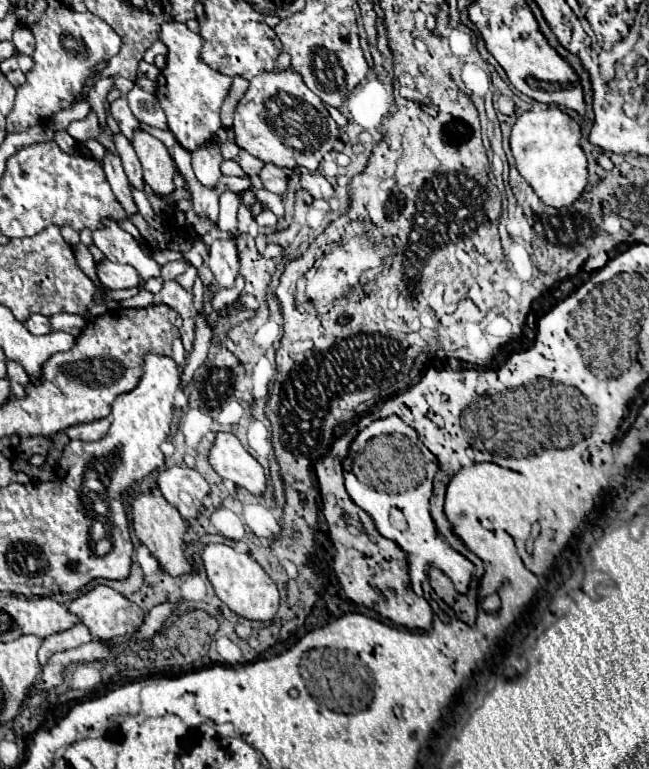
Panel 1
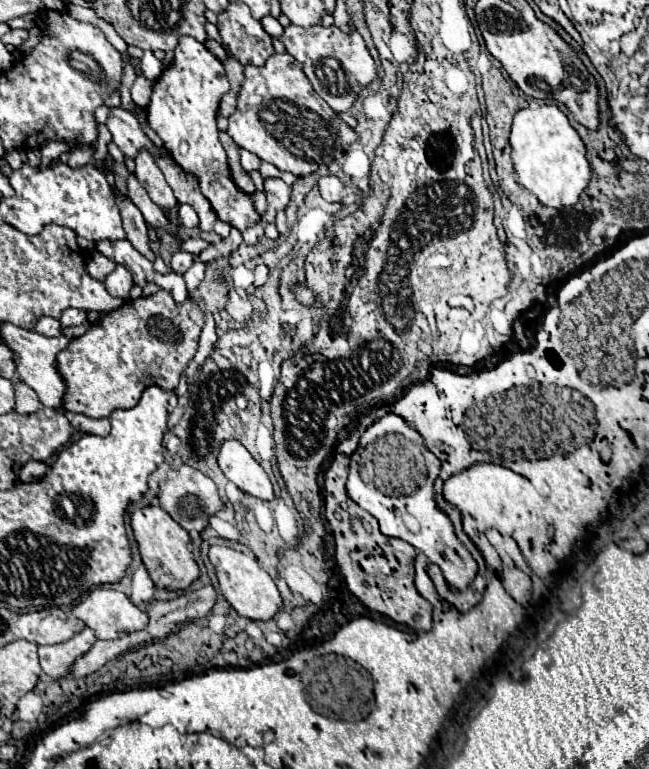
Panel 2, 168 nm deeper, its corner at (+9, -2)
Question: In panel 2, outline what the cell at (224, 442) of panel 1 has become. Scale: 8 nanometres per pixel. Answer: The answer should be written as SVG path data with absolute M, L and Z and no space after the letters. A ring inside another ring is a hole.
M238 440L224 442L218 456L218 464L226 478L232 480L242 492L260 500L274 498L274 488L268 474Z

